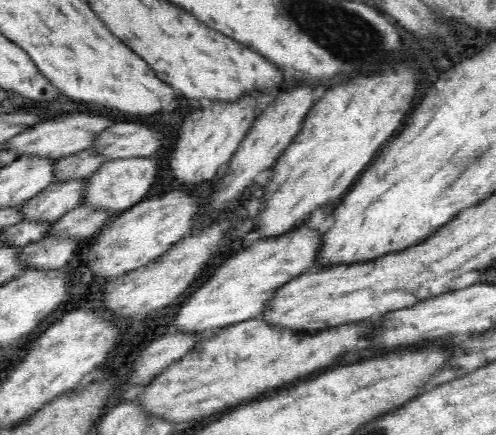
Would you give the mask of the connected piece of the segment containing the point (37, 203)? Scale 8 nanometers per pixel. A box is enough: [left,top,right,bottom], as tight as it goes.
[18,179,84,227]

